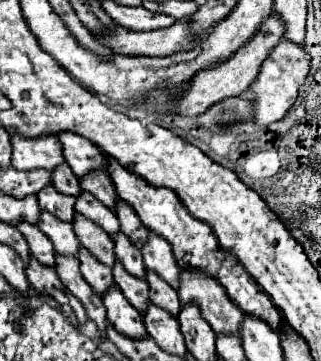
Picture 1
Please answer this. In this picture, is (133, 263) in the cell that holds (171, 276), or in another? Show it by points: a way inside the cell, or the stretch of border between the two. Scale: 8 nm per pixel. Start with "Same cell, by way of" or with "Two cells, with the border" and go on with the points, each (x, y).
Two cells, with the border (141, 249), (141, 257), (144, 259), (144, 264), (147, 269)

